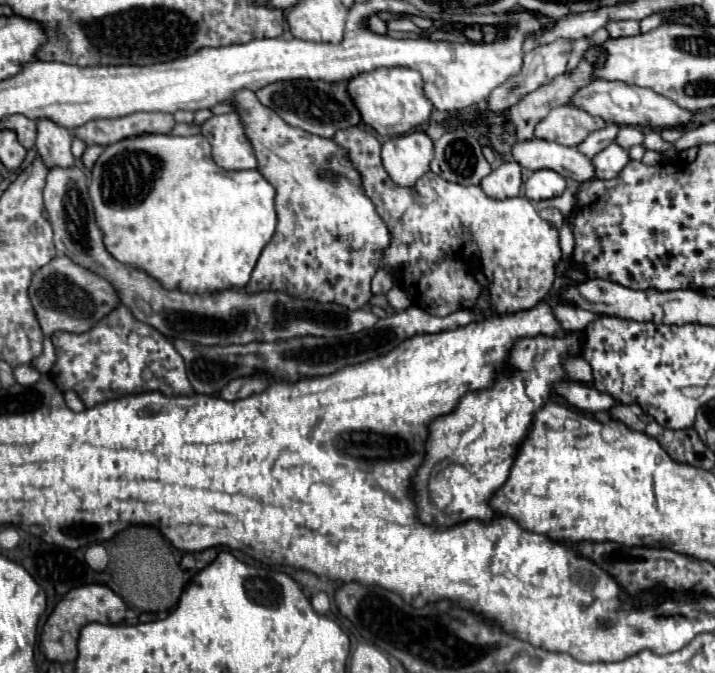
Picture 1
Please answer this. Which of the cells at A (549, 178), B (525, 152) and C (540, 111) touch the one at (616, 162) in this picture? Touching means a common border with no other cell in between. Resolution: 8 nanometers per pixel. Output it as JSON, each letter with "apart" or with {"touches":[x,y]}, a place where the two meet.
{"A":"apart","B":{"touches":[595,167]},"C":"apart"}

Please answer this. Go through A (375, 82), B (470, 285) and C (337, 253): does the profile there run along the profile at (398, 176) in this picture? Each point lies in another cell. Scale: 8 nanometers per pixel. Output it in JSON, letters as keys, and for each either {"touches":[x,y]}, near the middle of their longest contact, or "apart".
{"A":{"touches":[402,133]},"B":{"touches":[389,174]},"C":"apart"}

